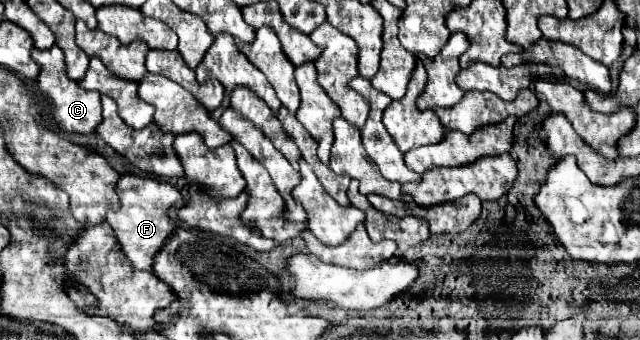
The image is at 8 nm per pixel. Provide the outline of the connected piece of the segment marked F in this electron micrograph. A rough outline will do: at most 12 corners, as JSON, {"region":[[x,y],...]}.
{"region":[[122,176],[106,222],[126,258],[152,272],[178,230],[182,194],[164,180]]}

